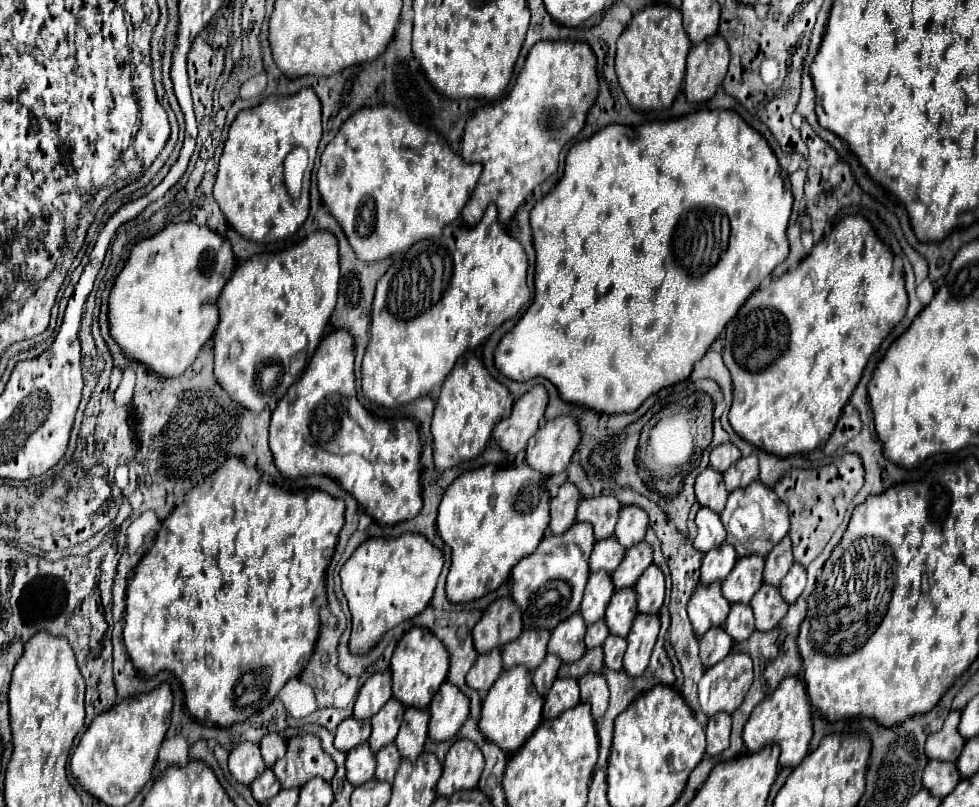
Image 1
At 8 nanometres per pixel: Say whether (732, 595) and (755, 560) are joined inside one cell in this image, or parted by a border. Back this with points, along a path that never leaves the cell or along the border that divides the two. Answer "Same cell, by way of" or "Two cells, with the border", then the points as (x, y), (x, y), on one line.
Same cell, by way of (734, 575)

